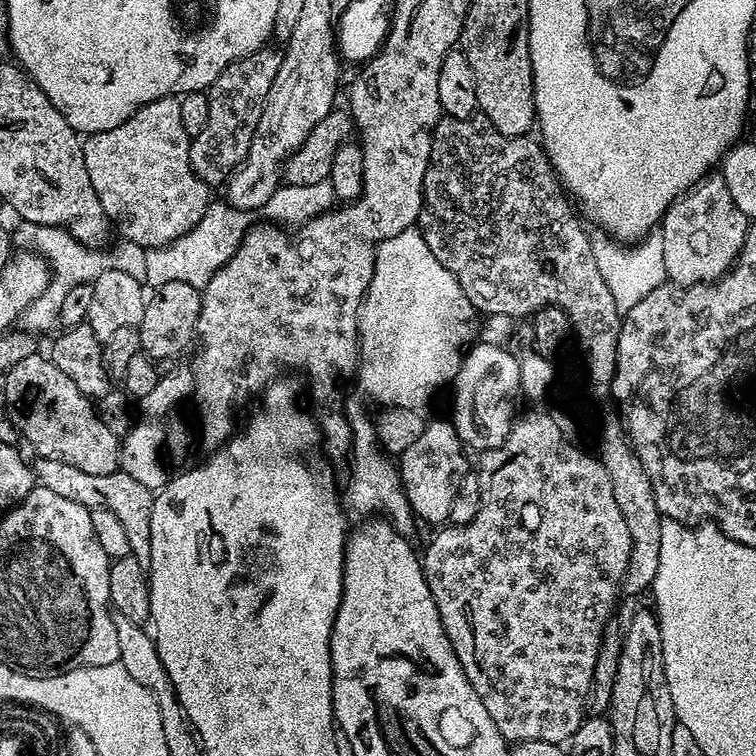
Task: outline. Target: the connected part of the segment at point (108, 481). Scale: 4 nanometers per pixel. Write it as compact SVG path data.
M46 456L37 459L37 464L34 464L34 480L39 487L51 490L54 494L59 494L60 497L68 499L70 502L78 502L88 509L105 508L118 518L118 522L122 524L122 529L125 530L126 536L130 542L131 556L144 569L150 566L150 510L152 509L153 493L146 486L142 486L140 482L130 478L130 474L126 474L122 470L111 472L110 474L86 474L86 470L78 470L78 466L70 466L61 460L55 460L53 456Z

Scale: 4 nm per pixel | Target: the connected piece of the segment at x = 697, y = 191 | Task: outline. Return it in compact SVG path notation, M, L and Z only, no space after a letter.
M709 174L687 194L679 196L666 210L658 225L662 242L662 258L666 258L666 274L673 284L707 284L715 282L735 265L748 233L749 219L738 210L723 175Z

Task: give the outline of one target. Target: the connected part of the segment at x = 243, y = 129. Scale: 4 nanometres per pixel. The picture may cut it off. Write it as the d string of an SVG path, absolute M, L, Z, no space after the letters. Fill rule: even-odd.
M265 46L238 58L206 89L210 118L206 118L202 134L191 137L190 162L192 169L210 186L223 185L248 157L252 135L262 118L264 96L270 94L274 74L278 74L278 66L282 66L281 49L272 47Z

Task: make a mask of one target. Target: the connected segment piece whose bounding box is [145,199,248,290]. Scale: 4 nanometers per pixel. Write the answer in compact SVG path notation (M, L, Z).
M220 200L209 201L205 214L182 238L166 247L147 249L145 283L149 287L157 288L166 282L187 282L202 290L218 269L237 252L248 229L247 215L243 209Z

